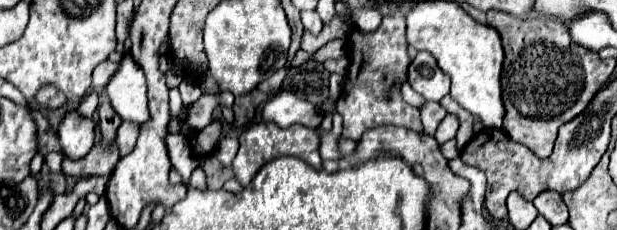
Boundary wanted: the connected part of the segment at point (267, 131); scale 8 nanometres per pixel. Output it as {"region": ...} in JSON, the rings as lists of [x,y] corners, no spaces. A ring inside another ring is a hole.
{"region":[[[275,122],[251,124],[239,136],[239,152],[233,160],[235,178],[241,182],[241,186],[247,186],[253,180],[253,176],[257,174],[257,170],[277,156],[297,156],[297,158],[305,160],[309,166],[313,166],[315,170],[321,170],[321,158],[317,154],[317,146],[319,146],[319,136],[315,134],[315,130],[311,130],[303,124],[291,124],[289,128],[281,128]]]}

